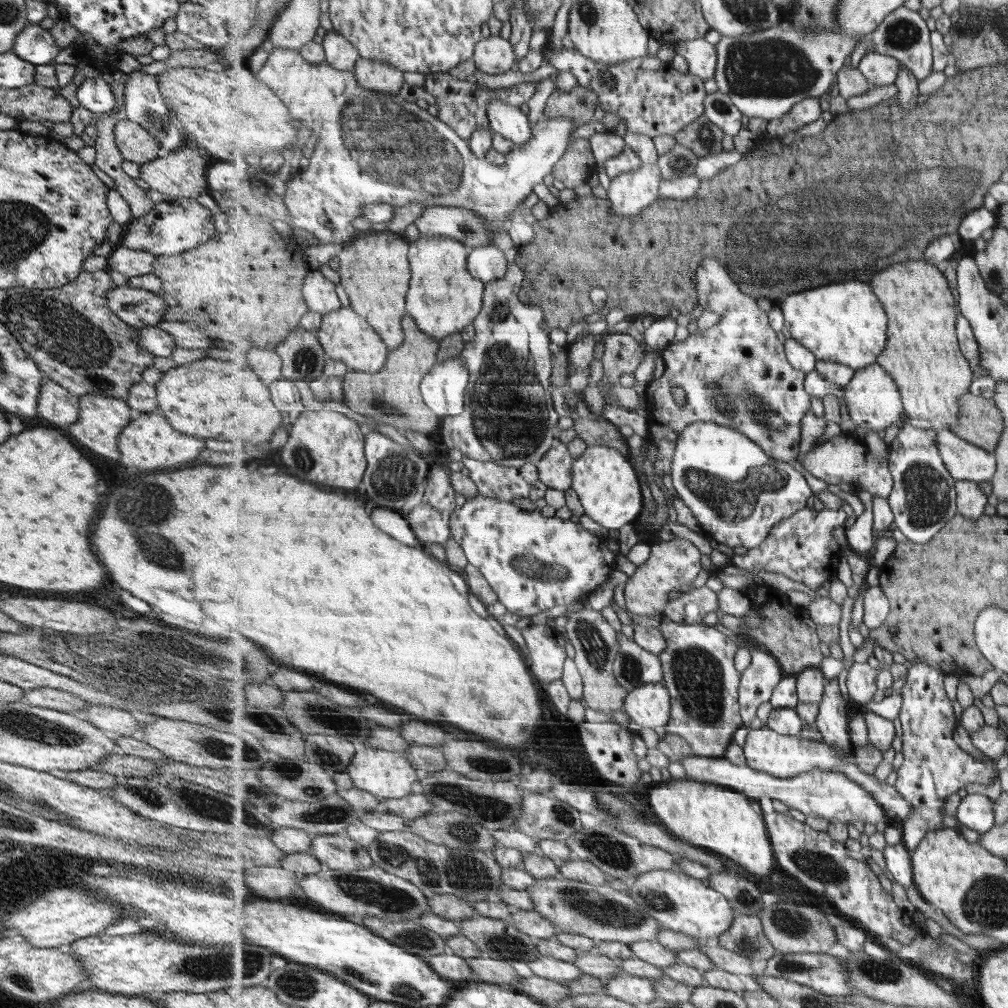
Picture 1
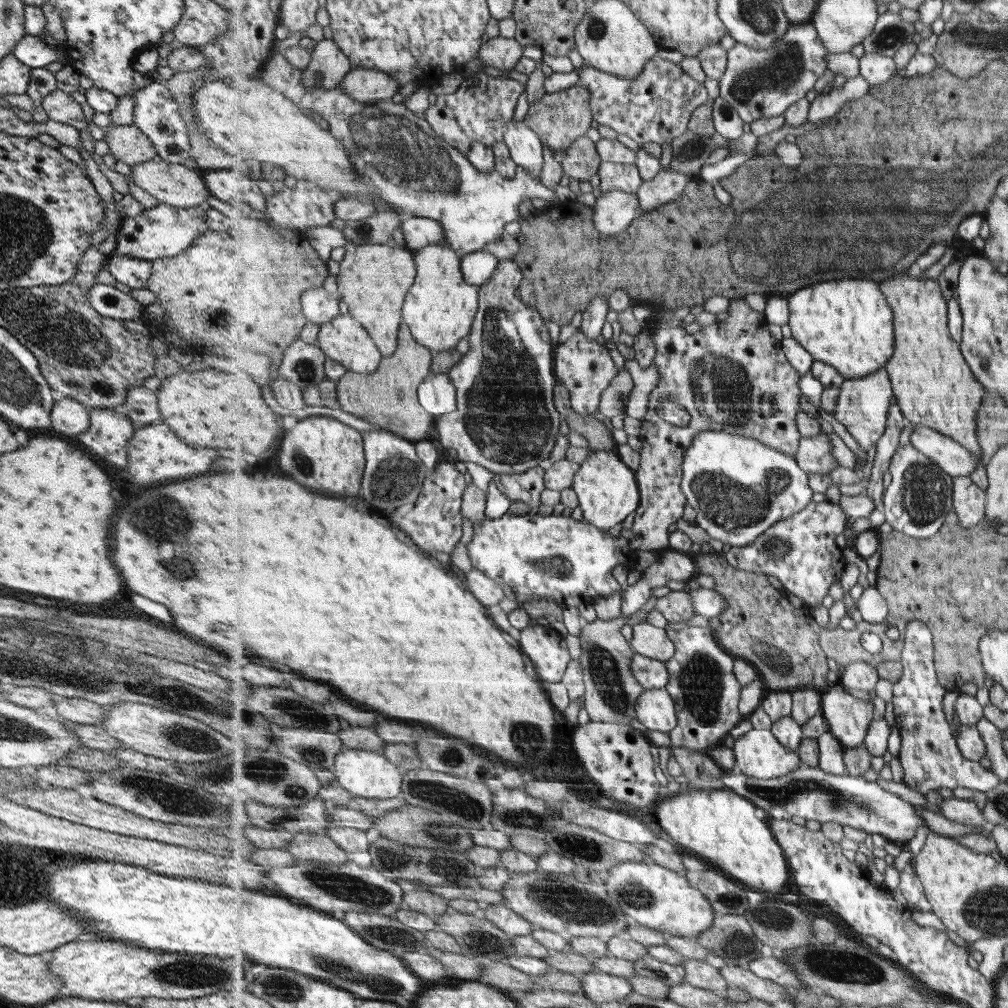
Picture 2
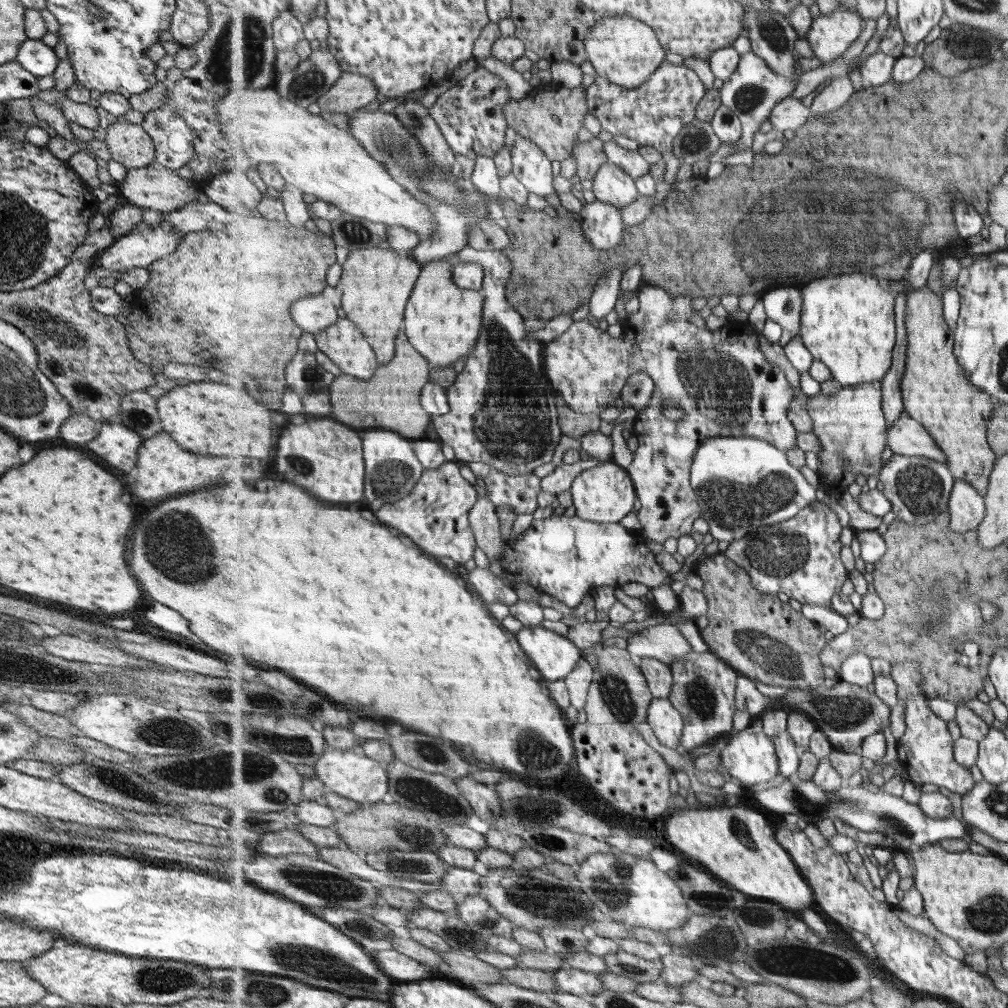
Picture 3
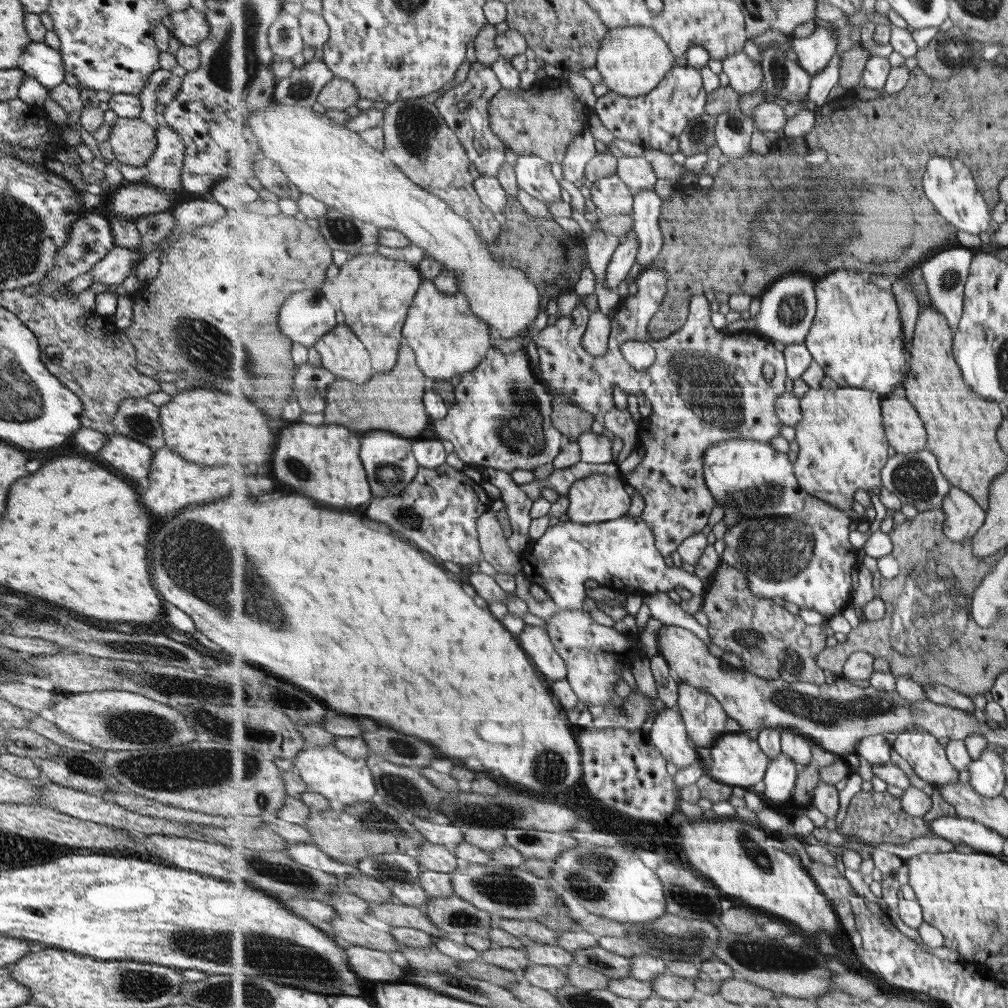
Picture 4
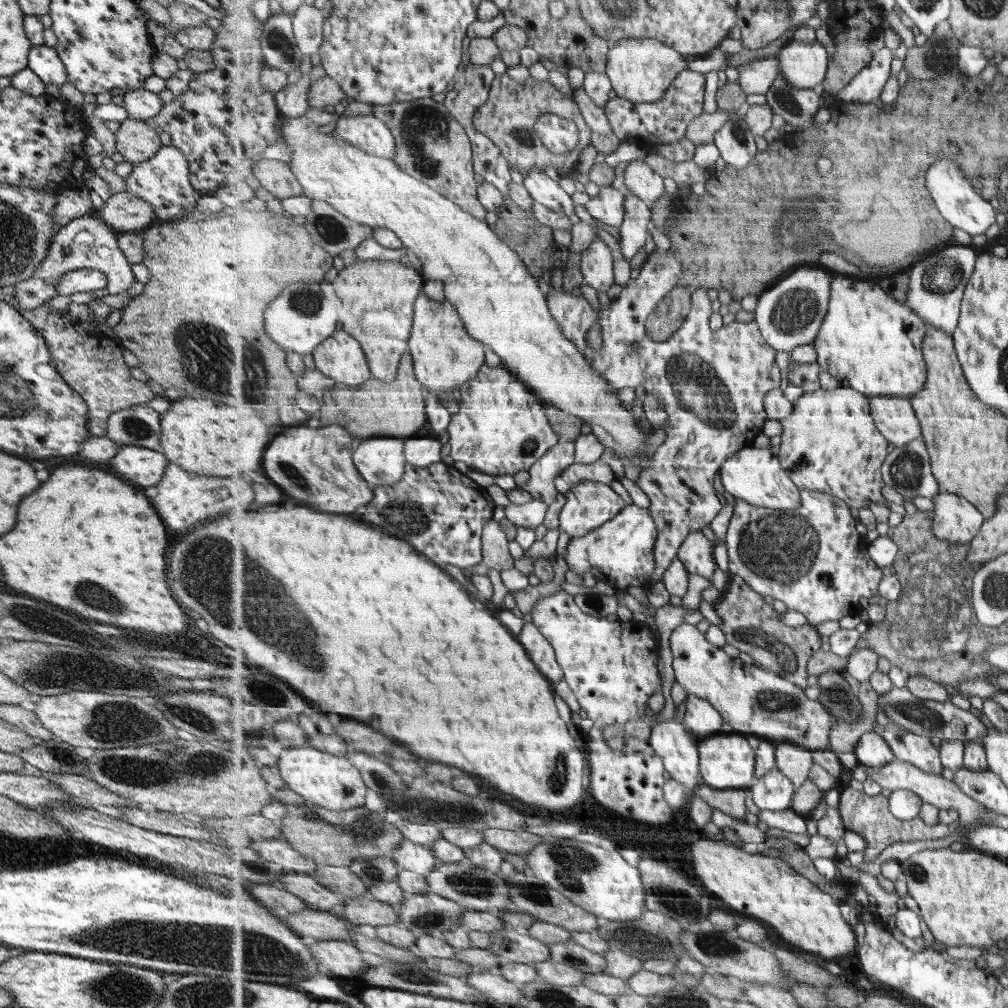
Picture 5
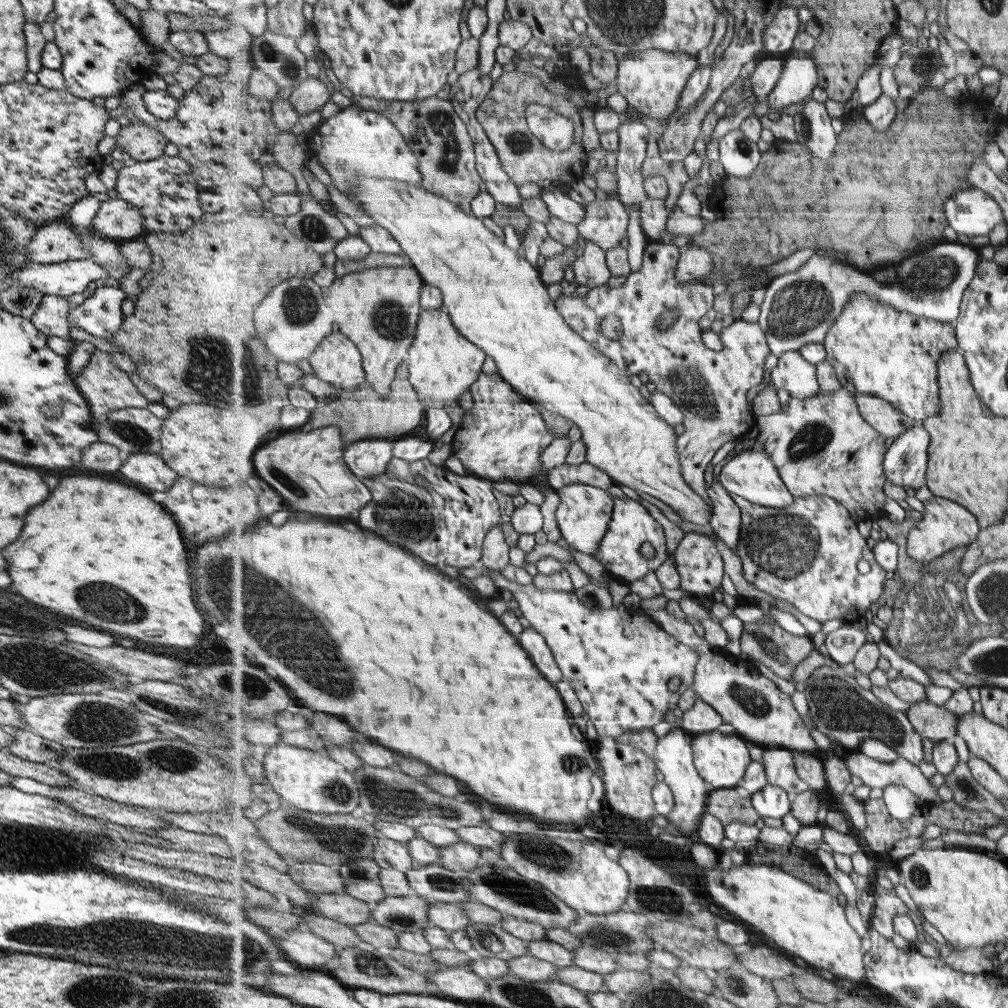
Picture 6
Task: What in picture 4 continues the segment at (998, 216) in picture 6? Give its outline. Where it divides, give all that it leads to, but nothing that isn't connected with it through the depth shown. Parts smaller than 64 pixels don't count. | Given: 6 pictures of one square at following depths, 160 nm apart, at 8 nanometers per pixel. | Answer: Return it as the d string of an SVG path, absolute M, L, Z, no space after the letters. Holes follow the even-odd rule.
M932 158L925 171L925 192L930 201L958 230L971 234L987 232L991 226L991 207L987 206L981 189L978 187L972 167L962 159Z

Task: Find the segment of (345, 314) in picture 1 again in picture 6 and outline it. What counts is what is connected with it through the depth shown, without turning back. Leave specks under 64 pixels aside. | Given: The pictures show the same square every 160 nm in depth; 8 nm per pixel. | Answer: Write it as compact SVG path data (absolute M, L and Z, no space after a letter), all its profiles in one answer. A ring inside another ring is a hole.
M340 331L327 336L309 360L314 373L339 390L358 389L367 381L357 344Z

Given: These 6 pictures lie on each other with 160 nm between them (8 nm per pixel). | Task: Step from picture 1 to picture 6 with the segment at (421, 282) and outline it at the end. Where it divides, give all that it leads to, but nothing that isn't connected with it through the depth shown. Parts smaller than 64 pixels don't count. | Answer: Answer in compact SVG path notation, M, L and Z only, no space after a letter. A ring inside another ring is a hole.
M443 307L441 309L423 310L420 314L420 321L417 326L417 336L415 346L411 348L407 362L413 386L417 386L417 392L425 398L425 402L431 407L444 409L447 406L457 406L459 396L465 392L471 392L473 384L479 380L485 362L485 352L480 346L470 342L453 324L449 311Z

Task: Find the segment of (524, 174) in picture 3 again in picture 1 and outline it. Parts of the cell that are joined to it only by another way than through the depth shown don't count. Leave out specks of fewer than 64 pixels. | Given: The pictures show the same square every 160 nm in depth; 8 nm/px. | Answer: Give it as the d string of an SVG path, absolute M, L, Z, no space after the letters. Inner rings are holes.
M491 99L488 117L495 133L512 140L515 145L525 144L533 136L532 123L518 106L501 99Z

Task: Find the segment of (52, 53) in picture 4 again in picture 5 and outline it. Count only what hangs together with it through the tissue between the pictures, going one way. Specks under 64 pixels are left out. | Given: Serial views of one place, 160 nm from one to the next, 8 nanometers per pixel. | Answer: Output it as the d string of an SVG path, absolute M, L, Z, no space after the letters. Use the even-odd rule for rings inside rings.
M32 46L28 50L26 67L36 74L43 84L60 86L66 82L66 72L53 47Z

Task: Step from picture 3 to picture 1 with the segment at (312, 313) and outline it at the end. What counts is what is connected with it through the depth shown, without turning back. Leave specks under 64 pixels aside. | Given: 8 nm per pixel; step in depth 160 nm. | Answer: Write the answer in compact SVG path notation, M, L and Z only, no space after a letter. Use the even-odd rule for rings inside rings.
M320 271L307 274L304 282L304 299L311 311L320 312L323 316L341 308L335 284L327 280Z

